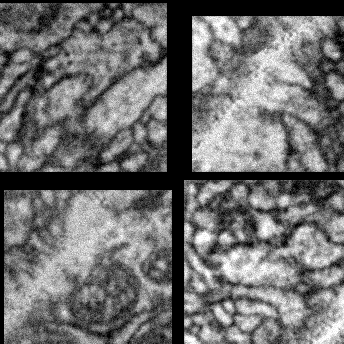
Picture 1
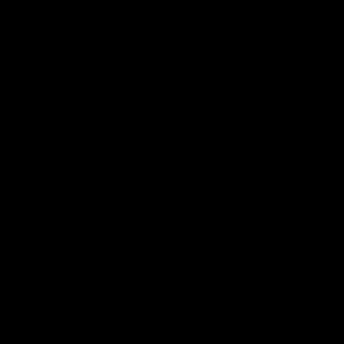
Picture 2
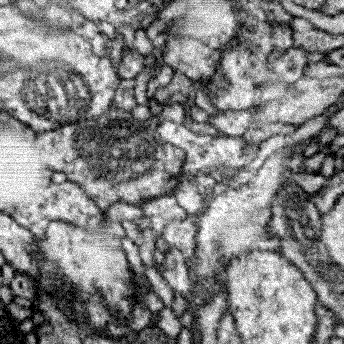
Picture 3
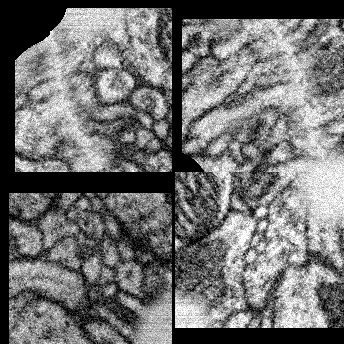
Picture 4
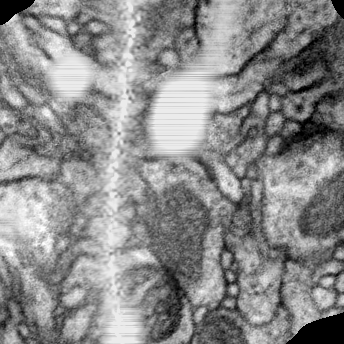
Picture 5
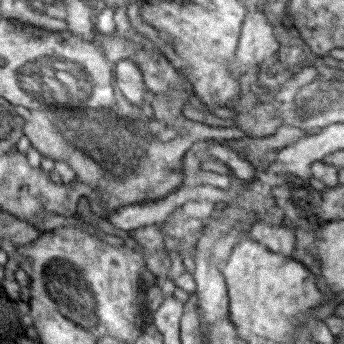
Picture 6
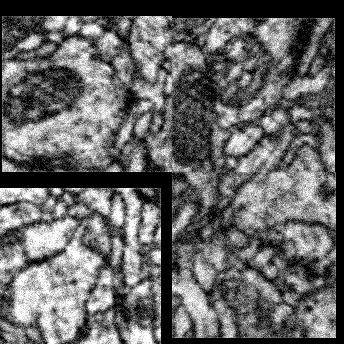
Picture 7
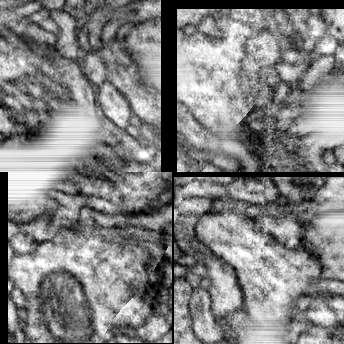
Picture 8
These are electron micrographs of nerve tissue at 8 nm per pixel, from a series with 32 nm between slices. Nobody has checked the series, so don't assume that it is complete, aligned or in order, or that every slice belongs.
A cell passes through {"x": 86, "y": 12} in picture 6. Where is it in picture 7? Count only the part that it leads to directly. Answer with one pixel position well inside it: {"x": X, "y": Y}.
{"x": 297, "y": 87}

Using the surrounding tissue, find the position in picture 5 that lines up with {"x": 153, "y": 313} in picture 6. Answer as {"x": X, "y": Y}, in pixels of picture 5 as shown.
{"x": 301, "y": 123}

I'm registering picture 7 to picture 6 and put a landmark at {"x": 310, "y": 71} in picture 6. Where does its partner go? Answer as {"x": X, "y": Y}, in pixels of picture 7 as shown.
{"x": 277, "y": 298}

